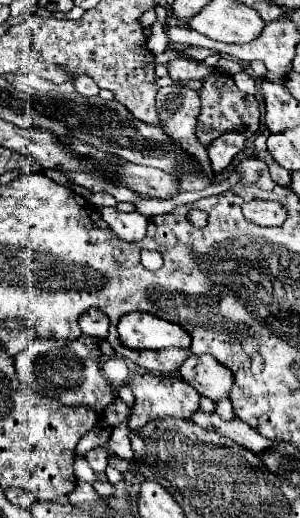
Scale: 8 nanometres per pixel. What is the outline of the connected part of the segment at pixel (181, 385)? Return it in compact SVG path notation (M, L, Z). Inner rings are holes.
M136 373L128 385L134 391L136 397L136 405L134 405L134 413L130 417L130 429L140 429L144 427L150 419L156 417L164 417L164 415L172 415L172 417L182 417L188 419L200 405L200 395L188 385L184 383L184 379L180 379L180 375L164 375L164 373Z

